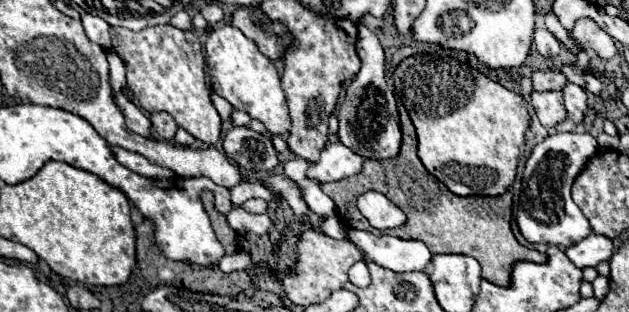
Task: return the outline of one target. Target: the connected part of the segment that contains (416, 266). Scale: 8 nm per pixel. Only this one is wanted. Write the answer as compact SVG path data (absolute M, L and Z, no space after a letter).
M350 229L348 239L360 247L368 259L388 267L392 271L426 271L432 261L432 253L422 241L400 239L392 235L374 235L360 229Z

